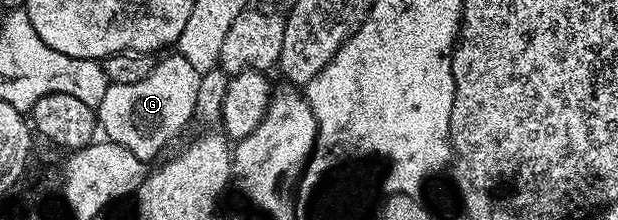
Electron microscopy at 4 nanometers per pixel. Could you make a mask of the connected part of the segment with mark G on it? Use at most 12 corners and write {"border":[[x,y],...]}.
{"border":[[158,59],[110,84],[100,131],[152,161],[194,119],[202,73]]}

